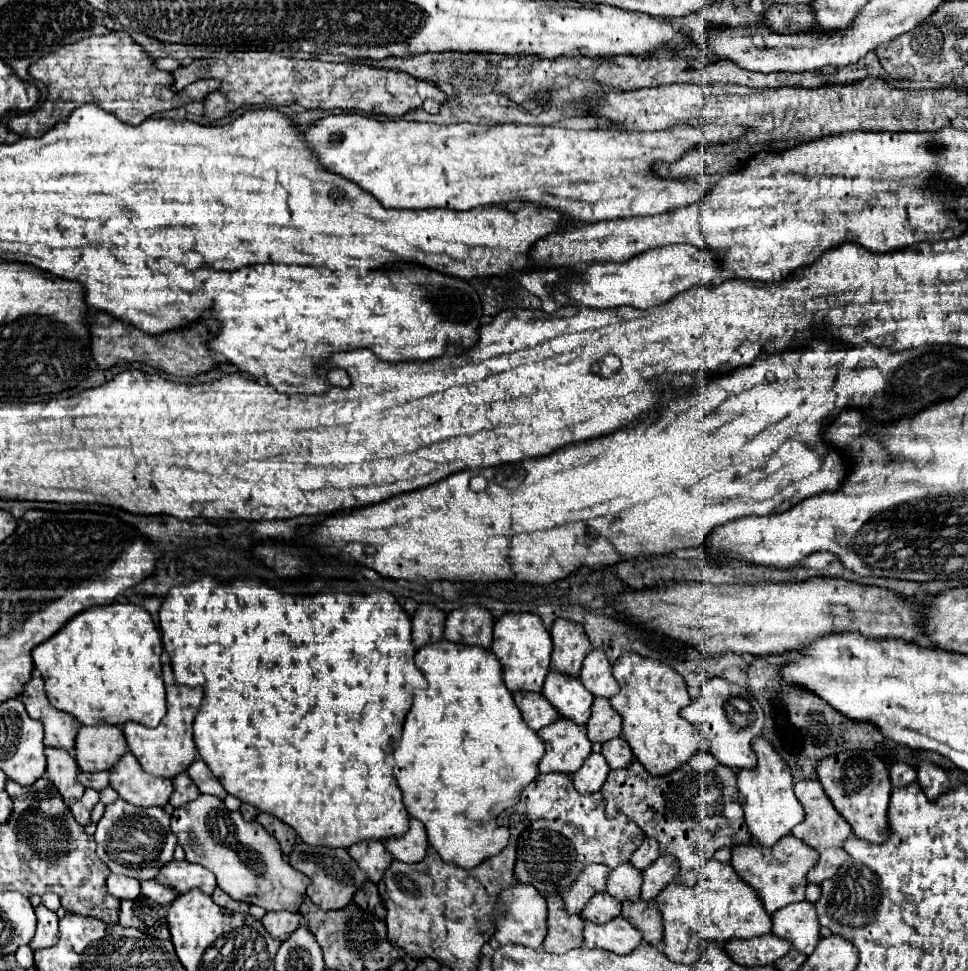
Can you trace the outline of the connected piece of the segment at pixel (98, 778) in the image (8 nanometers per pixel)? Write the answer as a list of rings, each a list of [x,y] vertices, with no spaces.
[[[100,771],[100,773],[78,773],[78,783],[82,783],[84,787],[102,791],[104,787],[108,787],[108,771]]]

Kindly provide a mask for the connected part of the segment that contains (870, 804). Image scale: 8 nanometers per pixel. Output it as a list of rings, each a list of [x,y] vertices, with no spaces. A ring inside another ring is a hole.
[[[844,751],[818,761],[818,781],[834,803],[836,811],[852,825],[856,837],[880,843],[888,839],[888,801],[892,785],[886,765],[870,751]]]

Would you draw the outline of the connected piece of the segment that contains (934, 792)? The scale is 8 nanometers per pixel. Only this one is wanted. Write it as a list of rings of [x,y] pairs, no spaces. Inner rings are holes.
[[[924,763],[918,767],[918,783],[924,789],[924,795],[928,799],[936,799],[950,789],[948,775],[932,763]]]

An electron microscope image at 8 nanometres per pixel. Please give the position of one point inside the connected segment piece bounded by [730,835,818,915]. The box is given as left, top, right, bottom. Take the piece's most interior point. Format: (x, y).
(778, 874)

